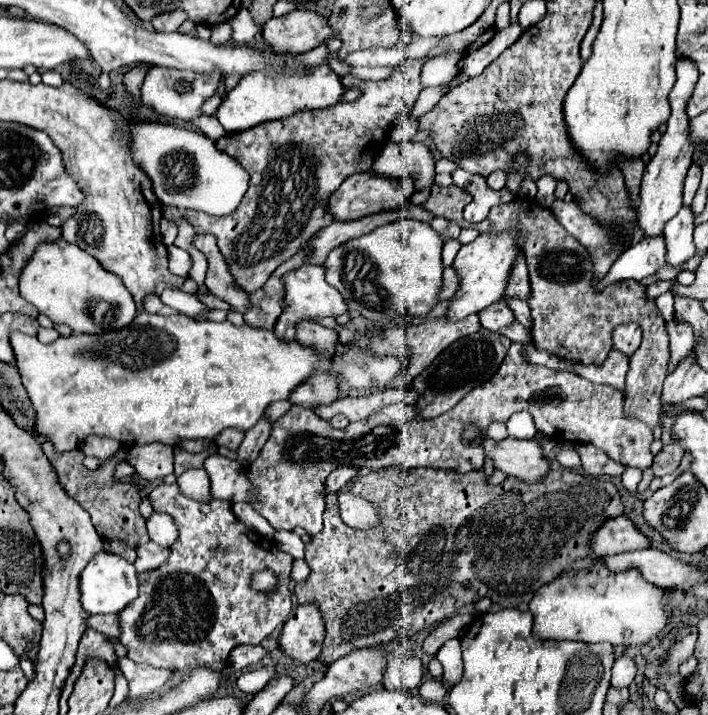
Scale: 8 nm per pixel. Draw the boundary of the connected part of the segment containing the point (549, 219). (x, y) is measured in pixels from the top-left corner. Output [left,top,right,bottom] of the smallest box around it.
[423,183,669,429]

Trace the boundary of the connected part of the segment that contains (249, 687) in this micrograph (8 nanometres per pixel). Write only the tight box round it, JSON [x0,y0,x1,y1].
[237,661,275,695]

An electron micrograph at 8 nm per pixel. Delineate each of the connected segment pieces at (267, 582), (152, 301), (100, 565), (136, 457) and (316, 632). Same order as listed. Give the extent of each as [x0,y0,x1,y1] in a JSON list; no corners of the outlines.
[[253,571,277,591],[141,293,175,315],[79,551,139,615],[125,443,173,481],[277,605,323,665]]

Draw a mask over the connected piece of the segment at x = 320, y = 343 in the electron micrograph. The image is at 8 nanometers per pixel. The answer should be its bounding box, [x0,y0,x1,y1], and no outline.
[297,321,337,353]

